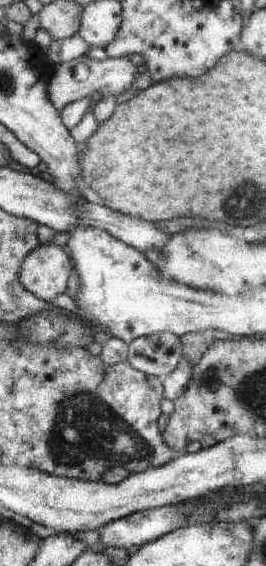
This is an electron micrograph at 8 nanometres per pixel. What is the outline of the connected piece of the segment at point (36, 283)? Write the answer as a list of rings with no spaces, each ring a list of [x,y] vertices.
[[[42,244],[25,261],[21,281],[28,291],[52,302],[67,292],[73,272],[73,261],[64,247]]]

